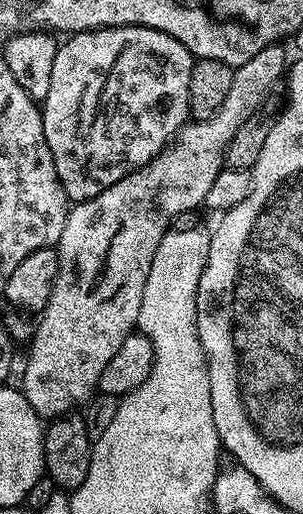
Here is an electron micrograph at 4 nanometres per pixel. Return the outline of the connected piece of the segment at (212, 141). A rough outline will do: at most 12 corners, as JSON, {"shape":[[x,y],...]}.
{"shape":[[281,43],[148,165],[70,206],[19,382],[52,421],[137,327],[159,241],[204,204]]}

